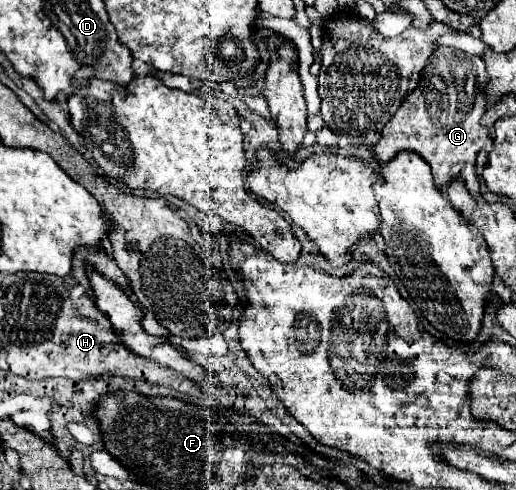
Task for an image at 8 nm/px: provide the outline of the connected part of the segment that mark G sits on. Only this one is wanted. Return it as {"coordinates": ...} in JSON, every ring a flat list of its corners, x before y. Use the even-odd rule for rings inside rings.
{"coordinates":[[441,47,441,53,435,53,421,73,419,86,408,93,399,111,385,125,383,137,375,145,377,157,389,161,401,149,411,149,431,165,439,189,451,179,461,177,465,179,469,193,479,199,475,157,491,141,491,131,481,125,481,117,487,111,483,83,487,83,487,73,481,57,469,57,459,49]]}

